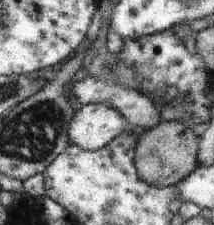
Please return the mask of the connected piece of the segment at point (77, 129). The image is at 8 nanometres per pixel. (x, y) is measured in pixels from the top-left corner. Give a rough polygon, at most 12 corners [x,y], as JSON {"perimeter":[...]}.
{"perimeter":[[109,104],[75,112],[69,140],[83,150],[109,145],[127,124]]}

